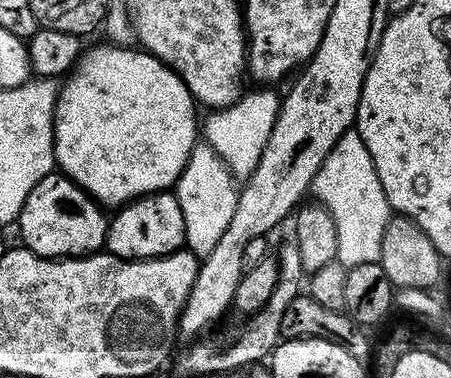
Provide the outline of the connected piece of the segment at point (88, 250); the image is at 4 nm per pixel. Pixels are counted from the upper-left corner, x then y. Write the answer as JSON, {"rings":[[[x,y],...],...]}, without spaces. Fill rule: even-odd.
{"rings":[[[64,174],[46,175],[26,196],[18,219],[23,249],[43,258],[86,258],[105,249],[109,219],[105,211],[79,186]]]}

